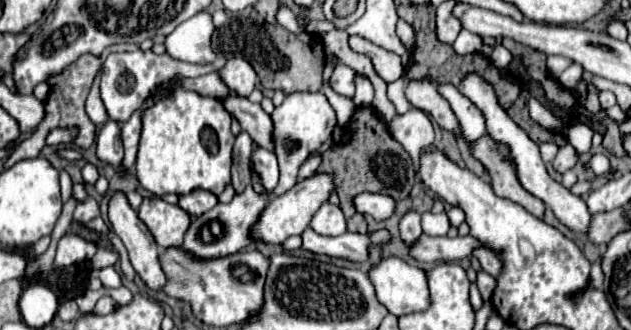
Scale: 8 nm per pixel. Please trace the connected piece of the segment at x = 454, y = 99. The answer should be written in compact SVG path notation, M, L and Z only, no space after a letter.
M433 83L433 85L437 89L437 93L449 101L453 113L457 115L457 119L461 123L463 139L469 145L477 143L477 139L481 139L481 135L485 135L485 121L483 121L481 111L469 99L465 99L453 85L443 85L443 83Z

